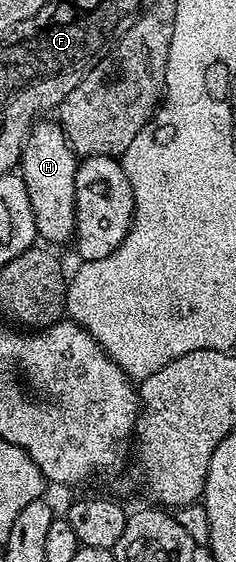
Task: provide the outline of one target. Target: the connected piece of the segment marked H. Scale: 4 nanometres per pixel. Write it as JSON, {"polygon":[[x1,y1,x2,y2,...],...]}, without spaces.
{"polygon":[[37,122,28,134,28,139,24,143,24,151,20,154,18,164,19,174,26,185,26,193,30,197,32,212,36,218,37,236,45,244,64,243,73,238,76,229,76,168,78,166,78,156,75,151,68,145,68,138,64,135,64,128,59,122,44,123]]}

